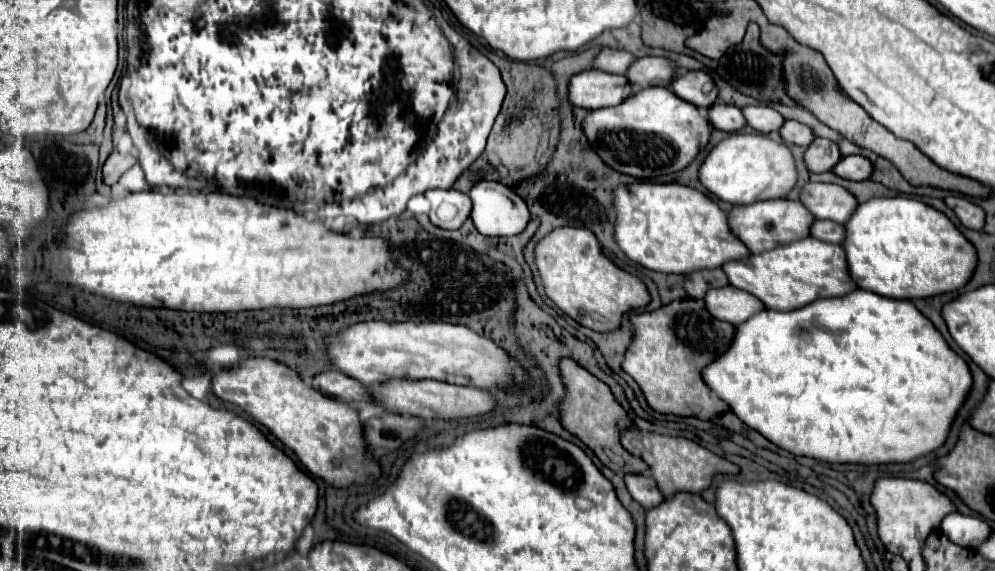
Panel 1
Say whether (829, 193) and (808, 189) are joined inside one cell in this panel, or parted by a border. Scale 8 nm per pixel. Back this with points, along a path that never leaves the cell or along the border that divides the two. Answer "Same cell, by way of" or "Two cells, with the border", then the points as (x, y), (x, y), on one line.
Same cell, by way of (819, 189)

